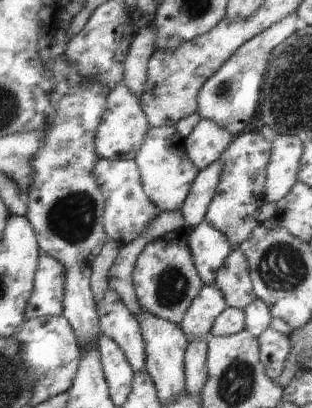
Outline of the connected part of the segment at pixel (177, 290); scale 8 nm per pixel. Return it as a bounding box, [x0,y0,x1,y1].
[133,229,203,325]

